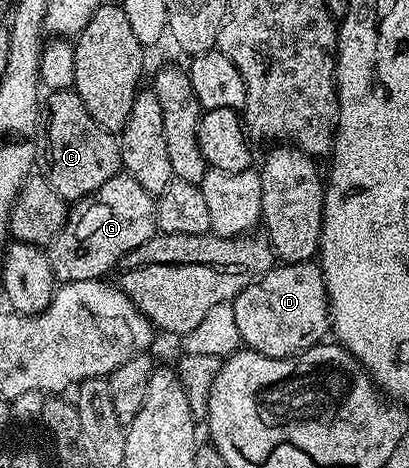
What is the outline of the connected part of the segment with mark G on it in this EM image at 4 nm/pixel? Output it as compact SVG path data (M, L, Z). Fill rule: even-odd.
M125 172L108 180L108 184L90 197L81 198L76 204L79 214L71 213L67 217L65 228L48 247L55 279L59 283L105 279L106 273L113 266L117 267L132 248L140 248L140 244L156 233L155 205L155 195L140 188L140 184Z

